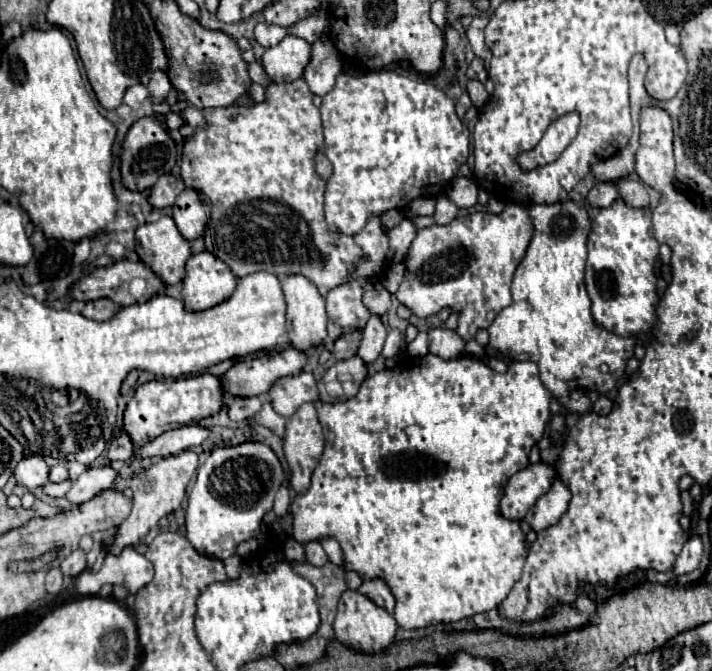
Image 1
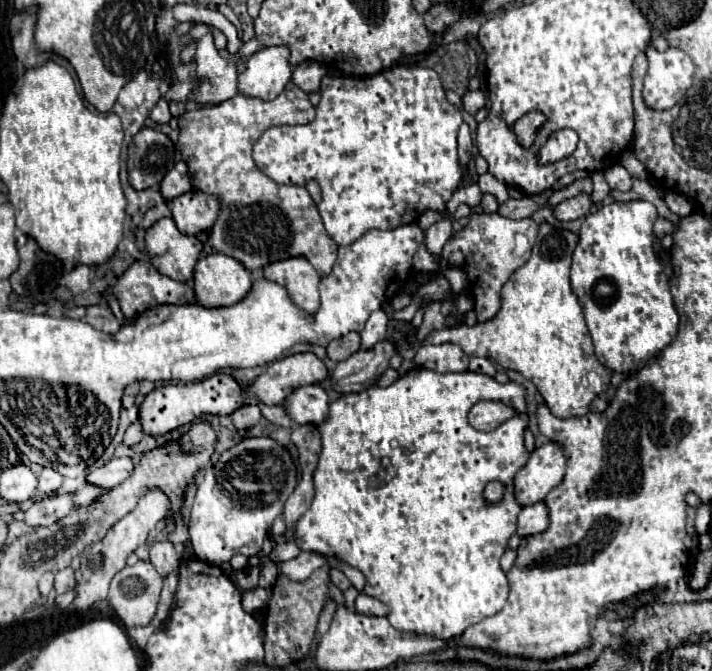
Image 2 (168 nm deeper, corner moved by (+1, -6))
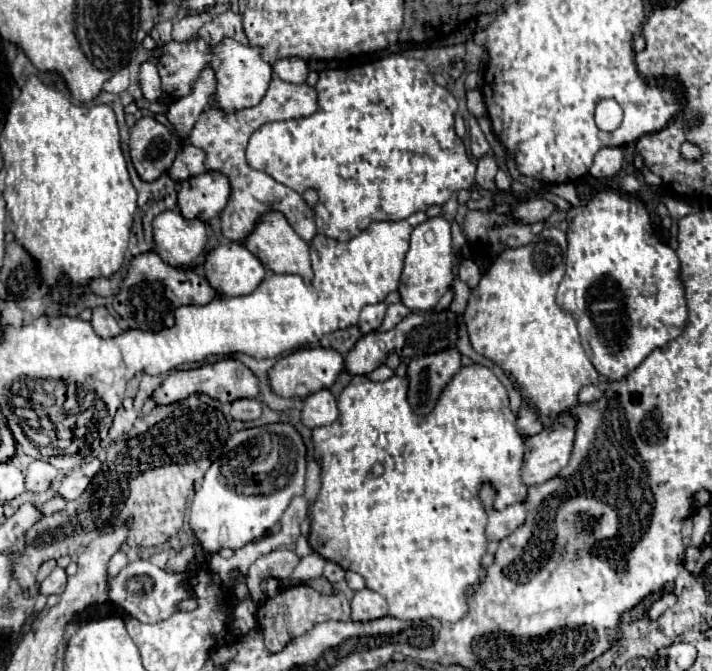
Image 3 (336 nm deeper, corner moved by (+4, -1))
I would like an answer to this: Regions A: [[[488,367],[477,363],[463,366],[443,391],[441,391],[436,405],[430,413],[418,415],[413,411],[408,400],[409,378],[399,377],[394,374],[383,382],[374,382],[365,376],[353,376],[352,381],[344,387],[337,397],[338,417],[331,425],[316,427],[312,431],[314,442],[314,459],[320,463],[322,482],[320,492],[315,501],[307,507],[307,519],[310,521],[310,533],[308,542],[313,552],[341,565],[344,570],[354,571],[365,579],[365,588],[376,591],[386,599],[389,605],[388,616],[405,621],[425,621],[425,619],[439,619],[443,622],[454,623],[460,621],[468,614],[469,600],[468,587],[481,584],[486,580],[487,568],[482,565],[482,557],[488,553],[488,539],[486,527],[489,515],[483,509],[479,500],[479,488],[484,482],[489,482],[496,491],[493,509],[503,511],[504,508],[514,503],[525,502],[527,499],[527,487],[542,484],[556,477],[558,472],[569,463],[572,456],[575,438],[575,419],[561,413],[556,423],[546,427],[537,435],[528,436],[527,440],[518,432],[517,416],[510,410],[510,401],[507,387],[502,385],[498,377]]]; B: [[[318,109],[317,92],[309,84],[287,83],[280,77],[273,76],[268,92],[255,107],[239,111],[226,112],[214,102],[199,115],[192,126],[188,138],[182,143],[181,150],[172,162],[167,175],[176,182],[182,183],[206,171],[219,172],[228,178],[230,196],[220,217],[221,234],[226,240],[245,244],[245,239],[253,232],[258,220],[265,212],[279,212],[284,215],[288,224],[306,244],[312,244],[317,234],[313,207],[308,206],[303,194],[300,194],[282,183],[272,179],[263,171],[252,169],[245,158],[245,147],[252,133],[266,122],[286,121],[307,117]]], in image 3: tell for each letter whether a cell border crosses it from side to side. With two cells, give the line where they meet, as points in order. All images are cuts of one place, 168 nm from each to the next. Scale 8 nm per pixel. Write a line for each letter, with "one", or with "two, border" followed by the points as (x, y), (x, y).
A: two, border (525, 440), (520, 477), (521, 482), (526, 487)
B: two, border (183, 143), (193, 144), (202, 151), (204, 154), (203, 167), (206, 170)

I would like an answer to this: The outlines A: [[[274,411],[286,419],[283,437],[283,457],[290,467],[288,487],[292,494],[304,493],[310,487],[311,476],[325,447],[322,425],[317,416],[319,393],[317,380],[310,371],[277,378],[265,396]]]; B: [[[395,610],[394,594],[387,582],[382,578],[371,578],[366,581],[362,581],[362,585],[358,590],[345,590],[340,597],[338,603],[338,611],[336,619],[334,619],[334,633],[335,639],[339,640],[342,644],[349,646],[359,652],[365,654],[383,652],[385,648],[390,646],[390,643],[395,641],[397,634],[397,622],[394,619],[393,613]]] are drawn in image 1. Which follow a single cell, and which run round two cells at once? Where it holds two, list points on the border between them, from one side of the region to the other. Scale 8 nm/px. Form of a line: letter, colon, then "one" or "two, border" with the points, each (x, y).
A: two, border (315, 403), (312, 401), (302, 403), (286, 419)
B: two, border (358, 590), (375, 603), (392, 615)

